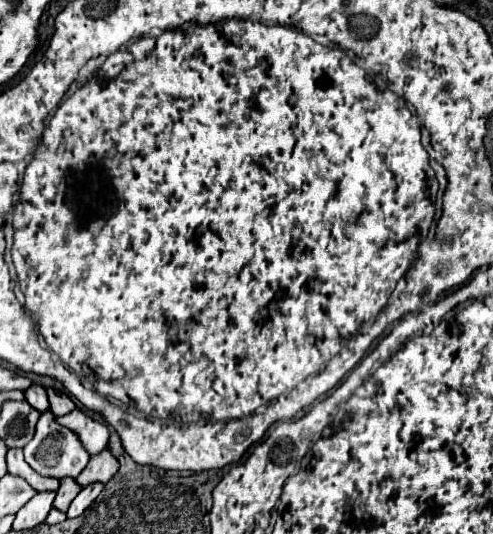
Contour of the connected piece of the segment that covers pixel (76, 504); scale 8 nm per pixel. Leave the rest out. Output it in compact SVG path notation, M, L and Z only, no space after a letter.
M90 483L90 485L86 485L78 495L76 495L76 499L72 501L72 505L70 505L70 509L68 509L68 517L78 517L80 513L84 513L84 509L88 507L88 505L92 505L92 501L100 495L100 491L104 489L104 483Z

